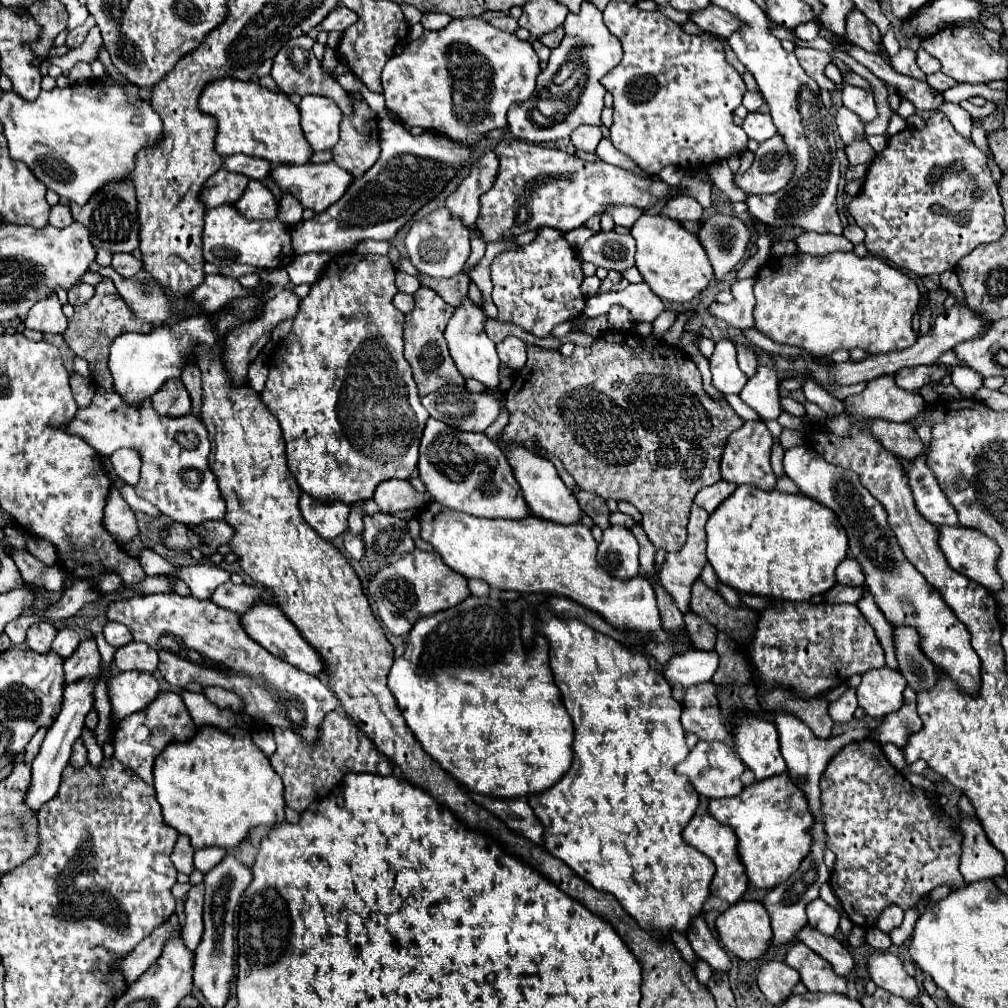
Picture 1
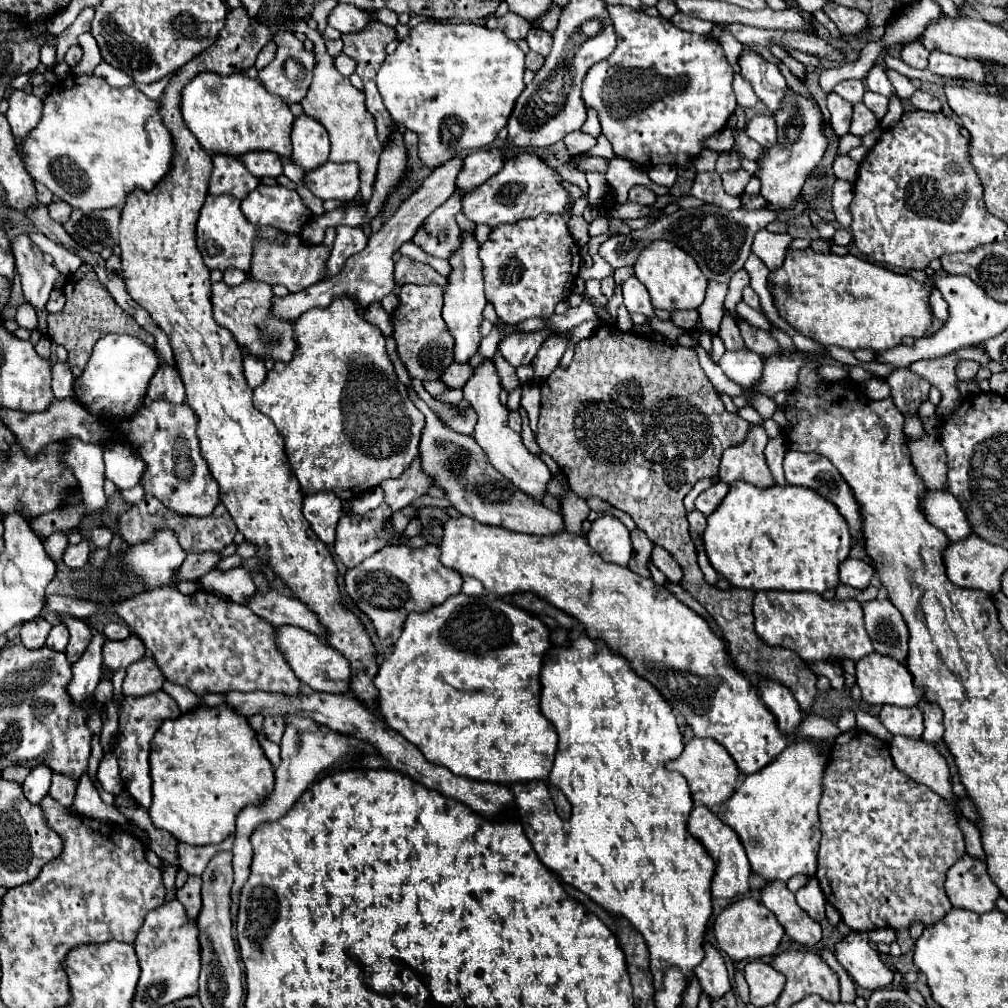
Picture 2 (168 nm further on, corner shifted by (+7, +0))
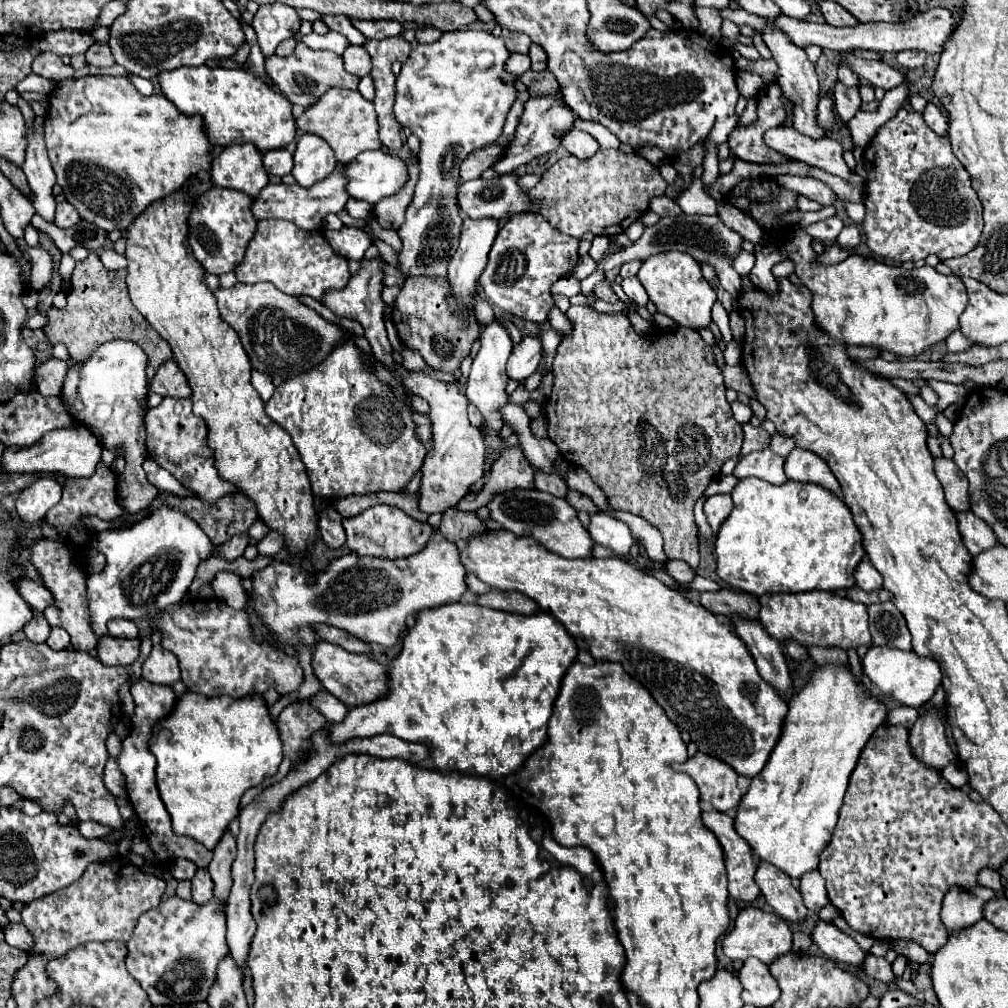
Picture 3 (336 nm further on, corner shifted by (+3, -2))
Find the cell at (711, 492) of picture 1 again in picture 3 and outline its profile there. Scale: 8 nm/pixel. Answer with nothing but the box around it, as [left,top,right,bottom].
[704,493,732,533]

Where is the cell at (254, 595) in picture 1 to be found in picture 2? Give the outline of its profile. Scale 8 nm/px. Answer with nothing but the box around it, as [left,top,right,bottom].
[248,589,326,639]

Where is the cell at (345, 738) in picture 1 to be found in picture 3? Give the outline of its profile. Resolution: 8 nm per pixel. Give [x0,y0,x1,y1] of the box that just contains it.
[276,701,328,751]

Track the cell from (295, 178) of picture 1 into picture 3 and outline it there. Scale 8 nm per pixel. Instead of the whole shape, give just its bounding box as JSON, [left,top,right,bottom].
[344,151,408,203]

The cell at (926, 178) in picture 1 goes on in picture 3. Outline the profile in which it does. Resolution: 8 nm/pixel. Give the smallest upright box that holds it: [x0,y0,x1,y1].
[862,109,982,263]

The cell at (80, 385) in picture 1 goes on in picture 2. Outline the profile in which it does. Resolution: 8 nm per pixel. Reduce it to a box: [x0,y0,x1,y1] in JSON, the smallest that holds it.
[52,361,74,399]

